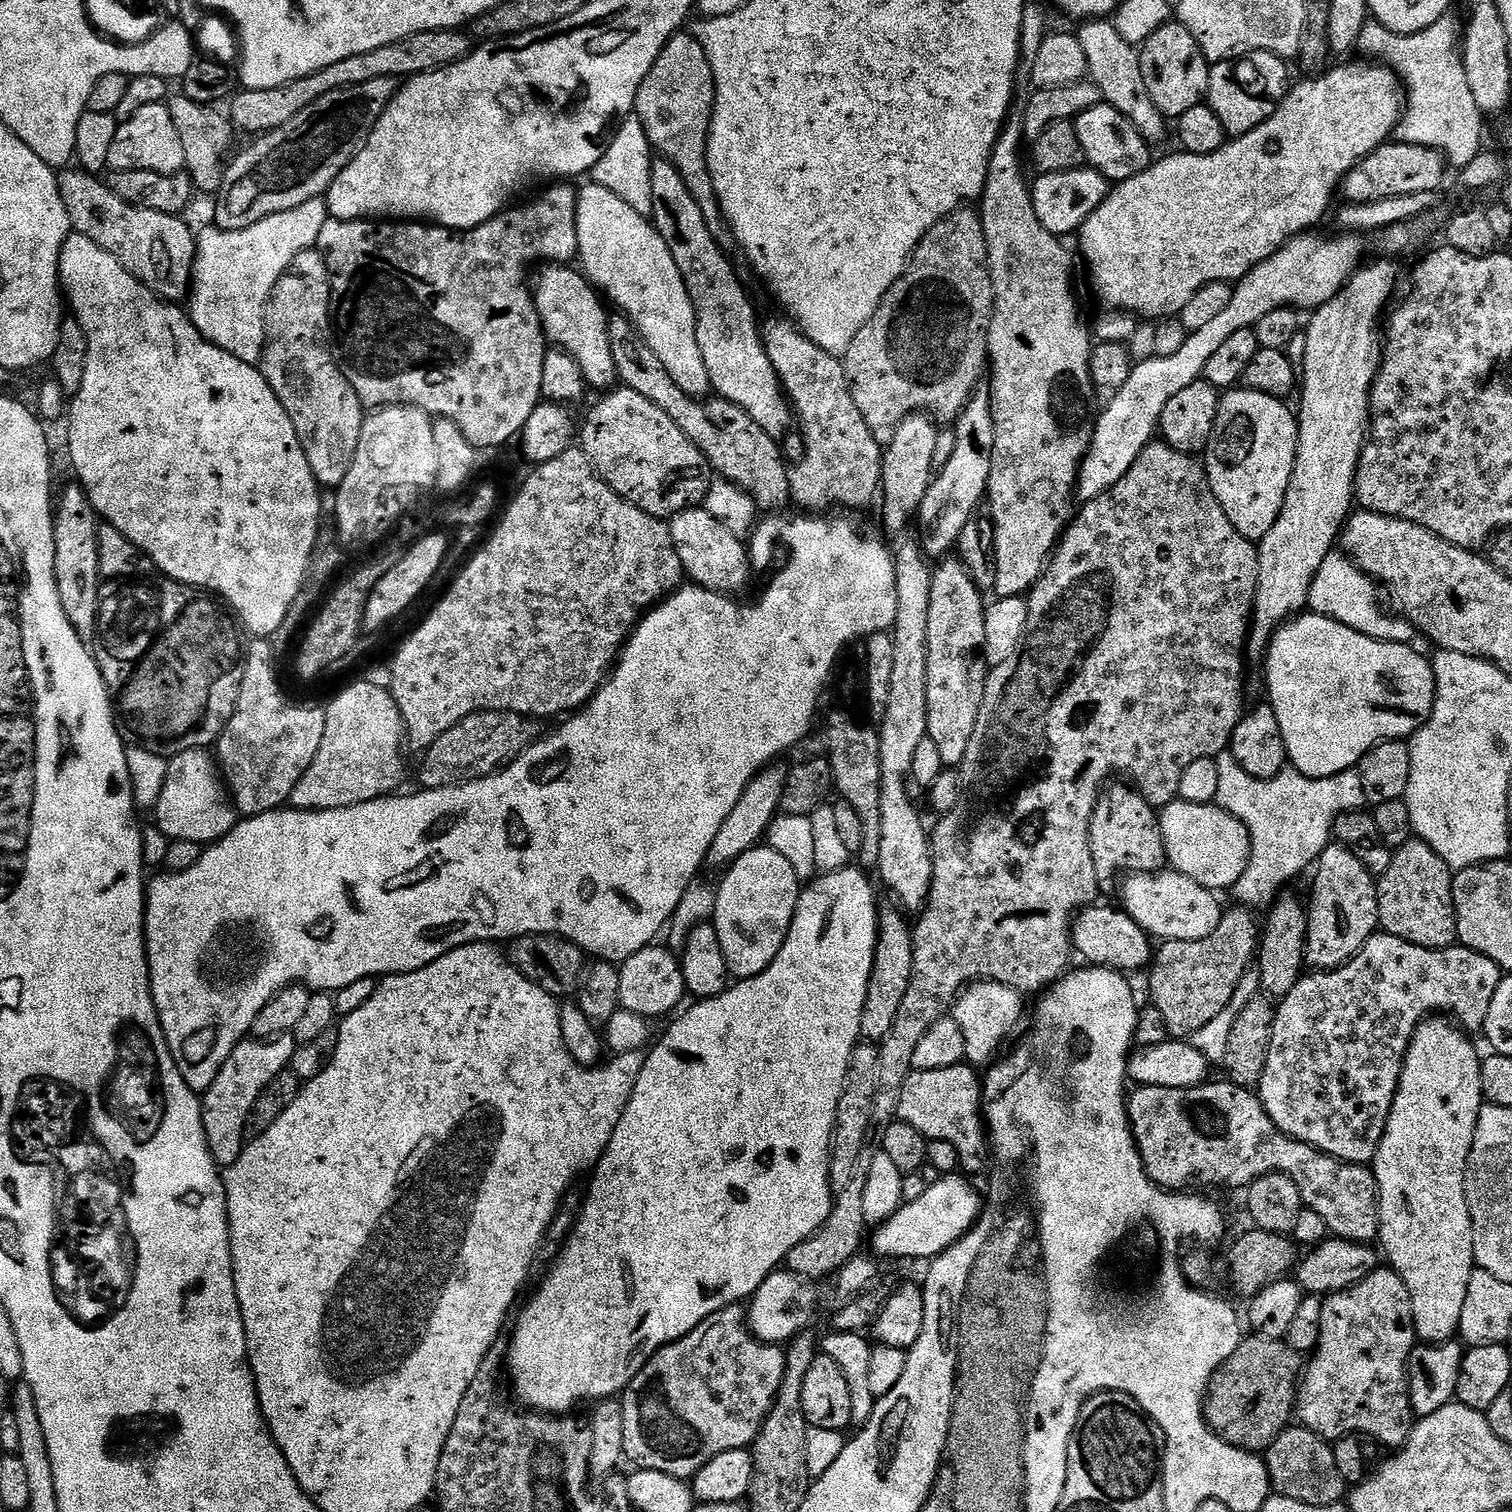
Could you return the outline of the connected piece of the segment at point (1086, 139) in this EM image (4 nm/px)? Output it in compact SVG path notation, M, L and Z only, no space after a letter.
M1103 103L1086 110L1080 116L1075 117L1076 133L1078 140L1082 142L1084 159L1090 165L1096 167L1095 171L1109 182L1129 180L1138 174L1142 174L1154 163L1153 149L1149 141L1142 138L1129 120L1114 106Z

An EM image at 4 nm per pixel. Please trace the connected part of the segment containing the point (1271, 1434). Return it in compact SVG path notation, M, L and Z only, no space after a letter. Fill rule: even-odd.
M1255 1334L1249 1337L1249 1340L1248 1337L1241 1339L1238 1348L1210 1378L1208 1391L1204 1393L1203 1411L1204 1421L1215 1436L1222 1438L1230 1446L1260 1454L1283 1434L1293 1419L1296 1389L1306 1360L1284 1340L1271 1340Z

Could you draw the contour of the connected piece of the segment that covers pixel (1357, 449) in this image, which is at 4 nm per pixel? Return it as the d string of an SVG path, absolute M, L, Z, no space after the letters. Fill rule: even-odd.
M1380 260L1377 264L1365 263L1363 266L1353 272L1352 277L1340 293L1330 302L1326 302L1321 308L1315 309L1311 313L1312 321L1307 321L1306 335L1304 340L1304 368L1302 364L1302 387L1299 389L1300 412L1298 408L1298 423L1300 425L1300 437L1296 443L1296 465L1294 474L1290 478L1290 486L1286 490L1286 498L1282 510L1278 514L1278 522L1266 534L1264 539L1259 541L1258 551L1260 553L1260 565L1258 566L1258 586L1256 587L1256 606L1252 609L1252 627L1248 634L1248 647L1246 649L1249 657L1263 657L1268 651L1268 645L1275 632L1283 627L1285 623L1292 620L1293 617L1301 615L1308 608L1308 595L1310 586L1318 574L1318 566L1326 562L1326 558L1337 547L1344 531L1344 525L1347 524L1350 513L1354 508L1354 489L1356 486L1356 467L1360 465L1360 453L1364 451L1366 437L1370 432L1370 413L1372 410L1372 383L1376 380L1376 375L1380 369L1380 357L1382 355L1382 320L1380 324L1380 315L1384 312L1384 307L1392 300L1392 295L1396 292L1396 283L1400 280L1400 272L1388 260Z

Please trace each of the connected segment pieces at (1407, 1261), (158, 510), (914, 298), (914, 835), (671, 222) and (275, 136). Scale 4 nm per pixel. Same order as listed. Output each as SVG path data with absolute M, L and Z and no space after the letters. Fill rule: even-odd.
M1429 1018L1420 1021L1416 1033L1412 1036L1412 1041L1408 1043L1408 1053L1404 1056L1398 1090L1388 1115L1386 1130L1380 1139L1376 1158L1370 1165L1372 1173L1376 1176L1376 1199L1380 1209L1378 1244L1382 1252L1382 1247L1384 1247L1384 1252L1388 1255L1389 1260L1387 1260L1387 1263L1392 1271L1400 1275L1402 1282L1406 1282L1406 1290L1410 1294L1410 1310L1412 1311L1416 1338L1417 1341L1425 1344L1442 1344L1451 1341L1459 1333L1462 1306L1466 1303L1466 1286L1470 1286L1470 1278L1476 1263L1474 1242L1472 1241L1472 1219L1470 1218L1470 1210L1466 1206L1466 1194L1464 1193L1464 1171L1466 1170L1471 1144L1474 1142L1475 1127L1478 1126L1478 1114L1486 1101L1482 1090L1482 1078L1480 1077L1482 1056L1481 1053L1476 1053L1475 1046L1467 1039L1471 1040L1451 1019Z
M72 234L62 246L60 286L70 312L72 307L71 315L88 335L86 374L82 377L82 390L78 390L78 394L71 397L66 423L68 422L68 452L72 455L72 468L77 476L75 479L96 507L97 517L114 525L131 544L144 551L144 555L153 565L164 571L161 573L167 579L215 594L233 613L240 612L239 623L243 627L245 624L253 632L253 637L269 638L282 625L291 603L298 598L307 574L311 550L316 537L322 531L322 489L310 470L310 462L306 462L306 454L294 430L294 422L290 422L290 414L286 414L282 402L278 402L274 390L270 390L264 373L257 365L242 362L234 358L234 354L214 346L209 340L204 340L200 331L192 325L185 309L183 312L175 303L165 302L161 297L152 295L120 265L118 258L90 242L90 238Z
M968 206L958 208L954 216L955 218L938 222L924 235L922 242L918 245L915 252L913 252L912 258L908 262L907 270L901 274L898 278L898 282L894 282L894 286L890 286L890 290L882 298L878 310L874 310L874 318L870 318L870 322L866 322L866 326L864 326L858 334L858 338L854 338L854 342L842 356L844 370L848 373L848 385L852 387L854 402L858 406L858 410L862 410L862 414L866 418L866 426L870 426L874 438L882 446L886 446L892 441L896 434L896 428L899 427L907 416L931 414L937 421L946 420L942 422L954 422L958 419L964 407L968 405L968 399L972 396L973 392L976 391L981 381L983 381L980 379L982 379L983 376L985 379L986 369L990 364L990 357L988 355L988 331L992 325L994 286L990 282L988 247L986 246L984 224L978 218L973 218L973 209Z
M915 539L907 540L894 552L898 594L896 617L890 629L894 642L894 671L890 677L890 702L886 702L886 714L878 722L881 746L881 858L878 873L884 879L885 886L905 904L905 909L920 910L928 899L928 891L932 889L932 842L925 821L908 793L908 784L914 750L918 750L919 744L928 735L926 630L930 626L933 565Z
M663 158L653 159L653 208L650 211L650 219L656 229L656 233L666 242L670 254L674 258L674 266L678 266L678 274L682 274L682 282L686 282L686 290L690 294L690 302L694 306L696 315L696 333L698 334L698 346L702 350L702 358L706 362L706 374L710 378L712 388L723 399L736 404L766 430L774 438L793 427L794 413L790 407L790 401L780 383L778 374L768 357L768 349L764 347L761 321L756 321L756 312L732 269L732 264L727 260L725 249L718 246L718 242L710 234L710 226L706 226L706 218L702 218L702 210L698 210L698 202L686 190L686 182L682 182L682 174L671 162Z
M391 76L374 78L353 88L331 92L318 98L314 106L306 106L306 110L302 110L298 118L286 122L286 126L253 139L256 141L245 152L237 151L236 161L234 156L231 163L225 167L224 181L220 183L220 191L215 197L215 200L217 199L215 227L221 228L224 232L246 230L246 226L254 226L267 216L294 210L302 206L302 202L321 199L334 182L334 178L338 178L338 174L342 174L342 170L346 170L346 166L354 162L354 158L367 142L370 131L368 112L372 118L379 118L388 109L388 104L396 97L397 91L397 77Z

